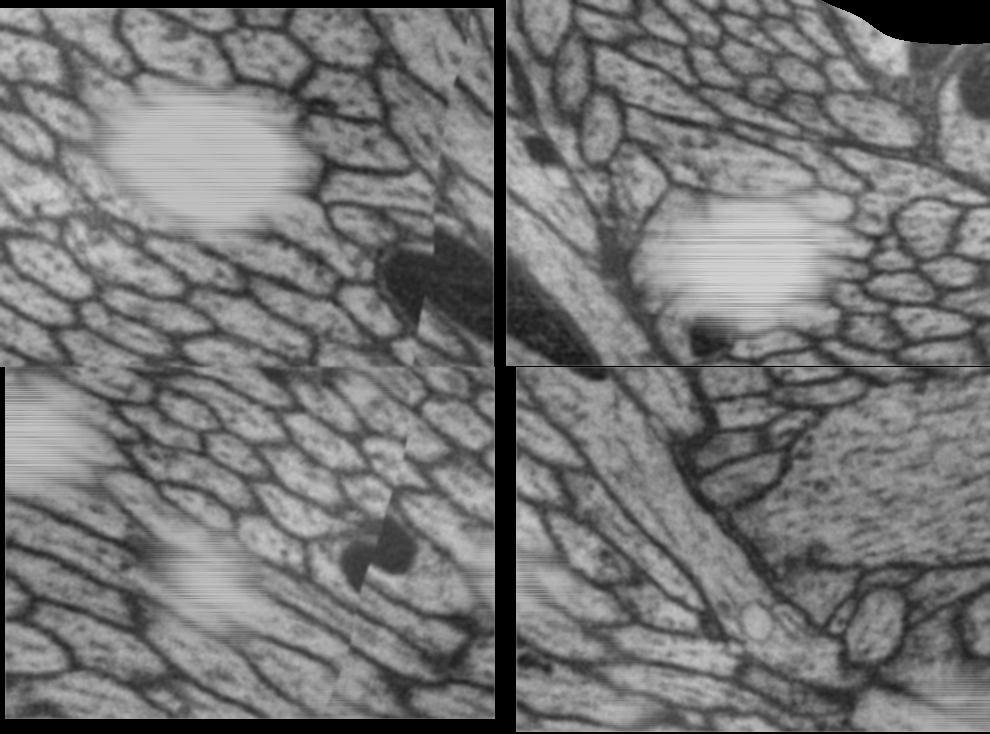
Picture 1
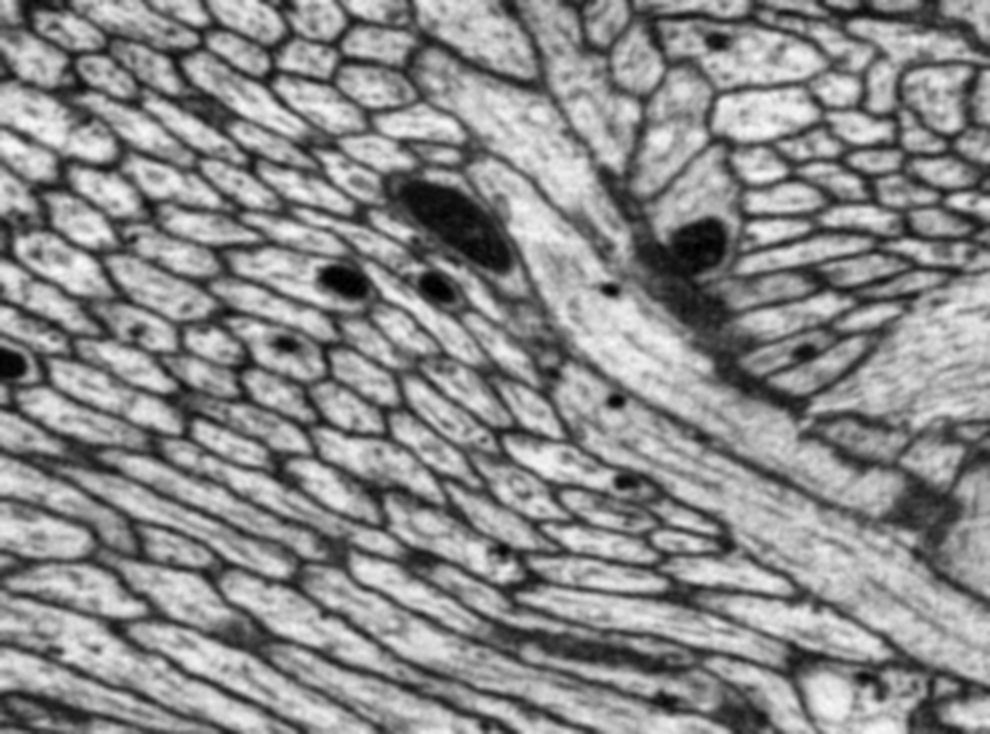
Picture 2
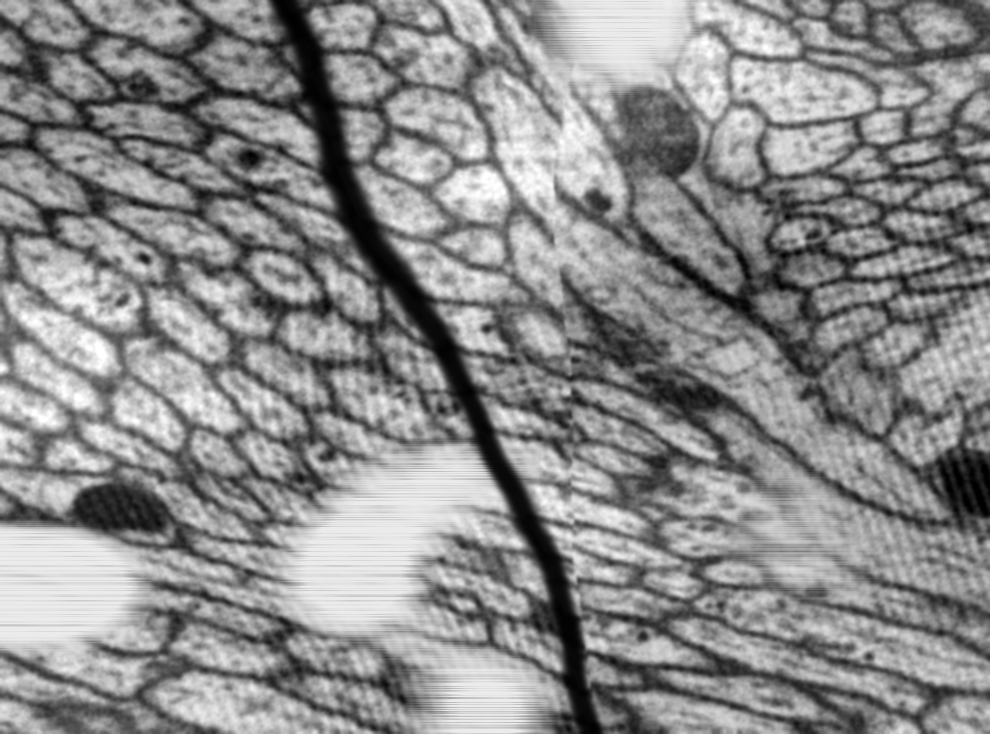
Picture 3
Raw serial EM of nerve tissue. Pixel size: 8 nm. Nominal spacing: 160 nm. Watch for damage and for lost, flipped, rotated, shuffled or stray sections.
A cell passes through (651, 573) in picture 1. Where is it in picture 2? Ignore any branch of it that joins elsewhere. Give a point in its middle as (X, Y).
(678, 517)

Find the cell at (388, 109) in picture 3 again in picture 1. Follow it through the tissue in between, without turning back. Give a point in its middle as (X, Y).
(339, 92)

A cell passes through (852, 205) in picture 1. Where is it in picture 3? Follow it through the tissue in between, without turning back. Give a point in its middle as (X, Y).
(885, 129)

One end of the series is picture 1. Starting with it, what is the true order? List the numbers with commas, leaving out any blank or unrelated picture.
1, 2, 3

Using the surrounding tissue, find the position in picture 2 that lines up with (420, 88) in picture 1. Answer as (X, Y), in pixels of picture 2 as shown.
(417, 17)

